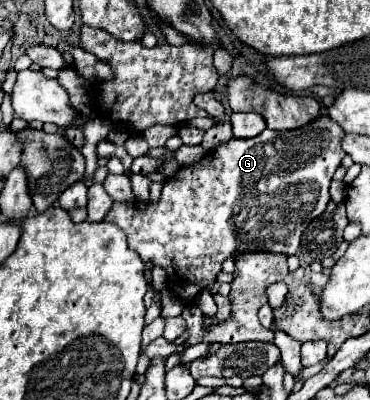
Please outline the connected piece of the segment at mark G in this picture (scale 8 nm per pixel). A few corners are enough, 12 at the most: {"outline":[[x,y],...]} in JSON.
{"outline":[[345,131],[231,139],[105,221],[189,303],[221,261],[297,253]]}

